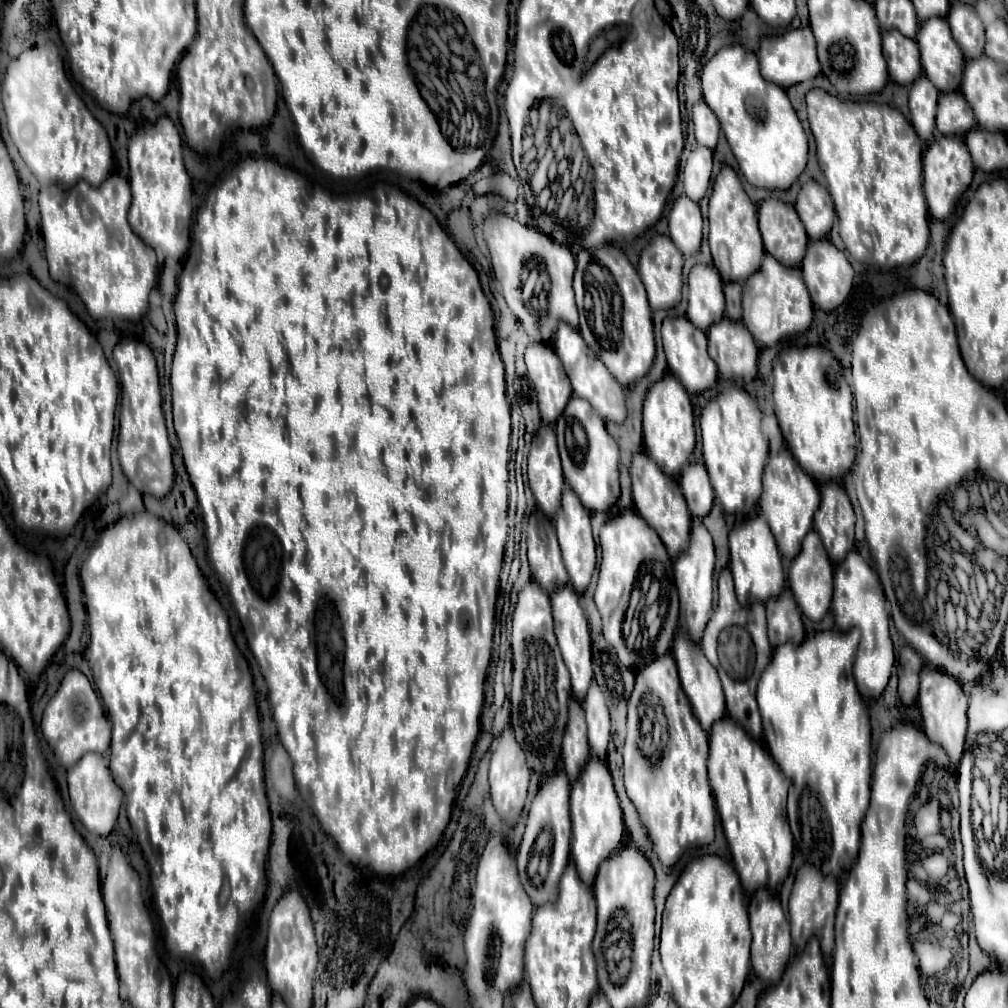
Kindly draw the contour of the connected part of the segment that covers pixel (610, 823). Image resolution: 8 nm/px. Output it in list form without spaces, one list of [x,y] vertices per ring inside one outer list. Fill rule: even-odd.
[[[590,757],[586,769],[582,769],[578,781],[572,785],[570,793],[570,817],[572,817],[572,849],[570,855],[578,865],[578,873],[586,877],[586,881],[594,881],[598,865],[610,857],[622,843],[622,809],[618,803],[618,795],[614,789],[614,781],[608,765],[598,761],[598,757]]]

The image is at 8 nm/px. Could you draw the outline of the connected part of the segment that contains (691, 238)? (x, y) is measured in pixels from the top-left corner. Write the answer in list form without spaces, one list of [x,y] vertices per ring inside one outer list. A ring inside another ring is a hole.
[[[686,195],[676,197],[668,215],[668,227],[672,241],[678,245],[678,249],[682,249],[684,255],[696,253],[702,243],[704,227],[700,205]]]

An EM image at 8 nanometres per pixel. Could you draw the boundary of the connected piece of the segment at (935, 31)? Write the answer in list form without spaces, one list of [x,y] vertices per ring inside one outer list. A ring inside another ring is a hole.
[[[946,17],[926,19],[920,25],[916,43],[922,55],[922,69],[938,85],[938,91],[958,89],[966,59],[950,33]]]

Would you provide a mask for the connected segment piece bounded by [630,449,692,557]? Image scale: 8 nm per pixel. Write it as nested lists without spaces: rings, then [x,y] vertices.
[[[640,449],[634,453],[630,475],[632,475],[632,495],[634,495],[636,511],[660,535],[670,557],[676,557],[678,553],[682,553],[682,545],[686,545],[686,537],[690,533],[690,521],[692,521],[692,515],[688,511],[686,499],[682,497],[682,489],[678,481],[662,473],[662,469],[658,469],[656,461],[648,455],[646,449]]]

